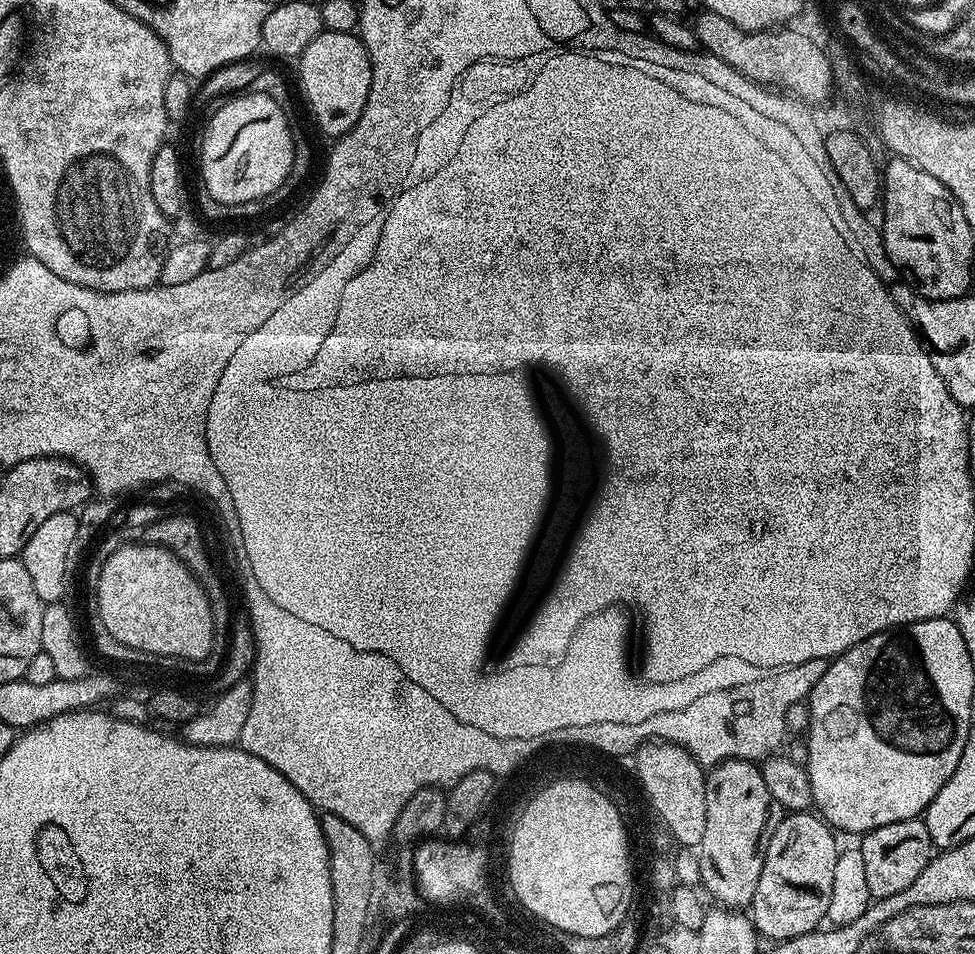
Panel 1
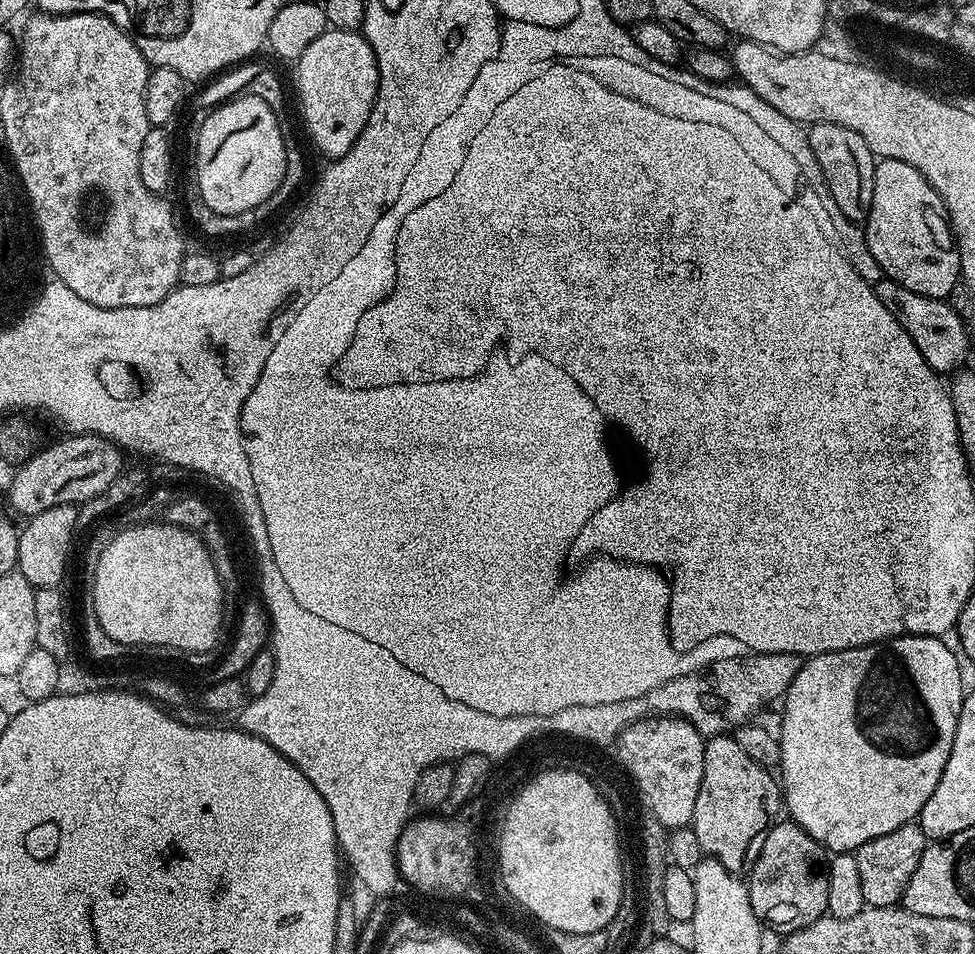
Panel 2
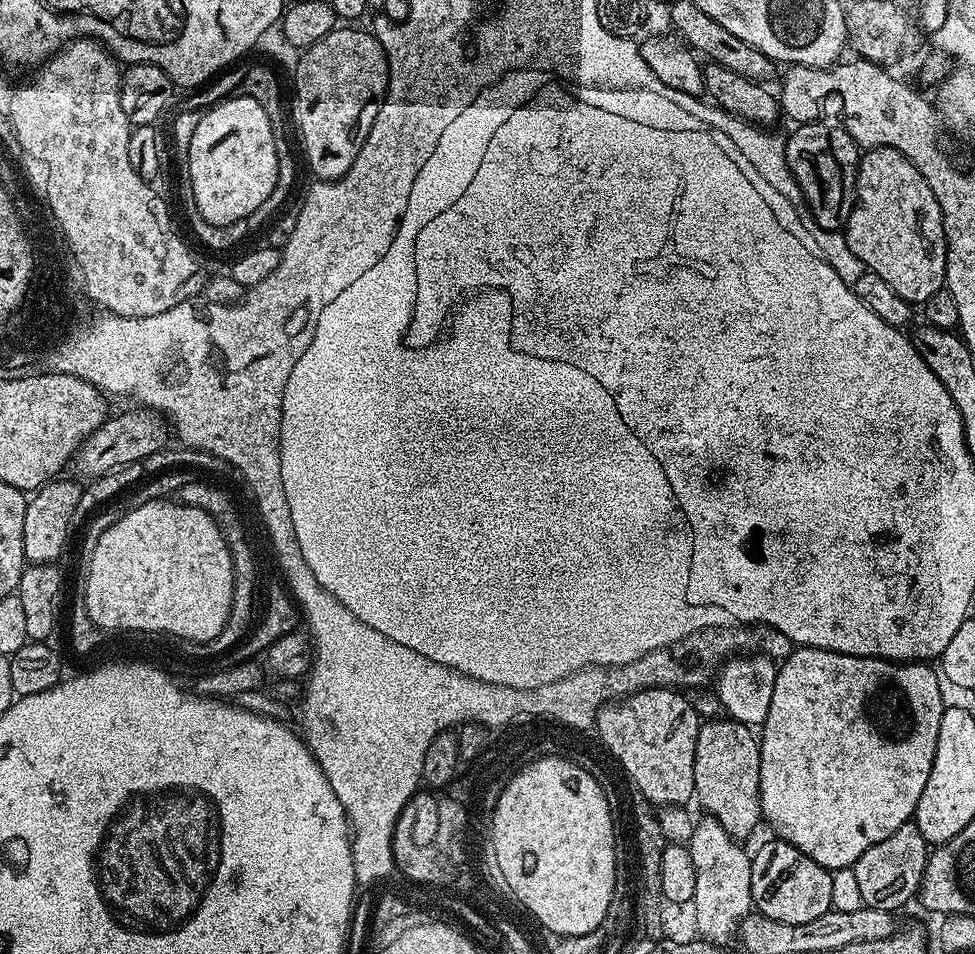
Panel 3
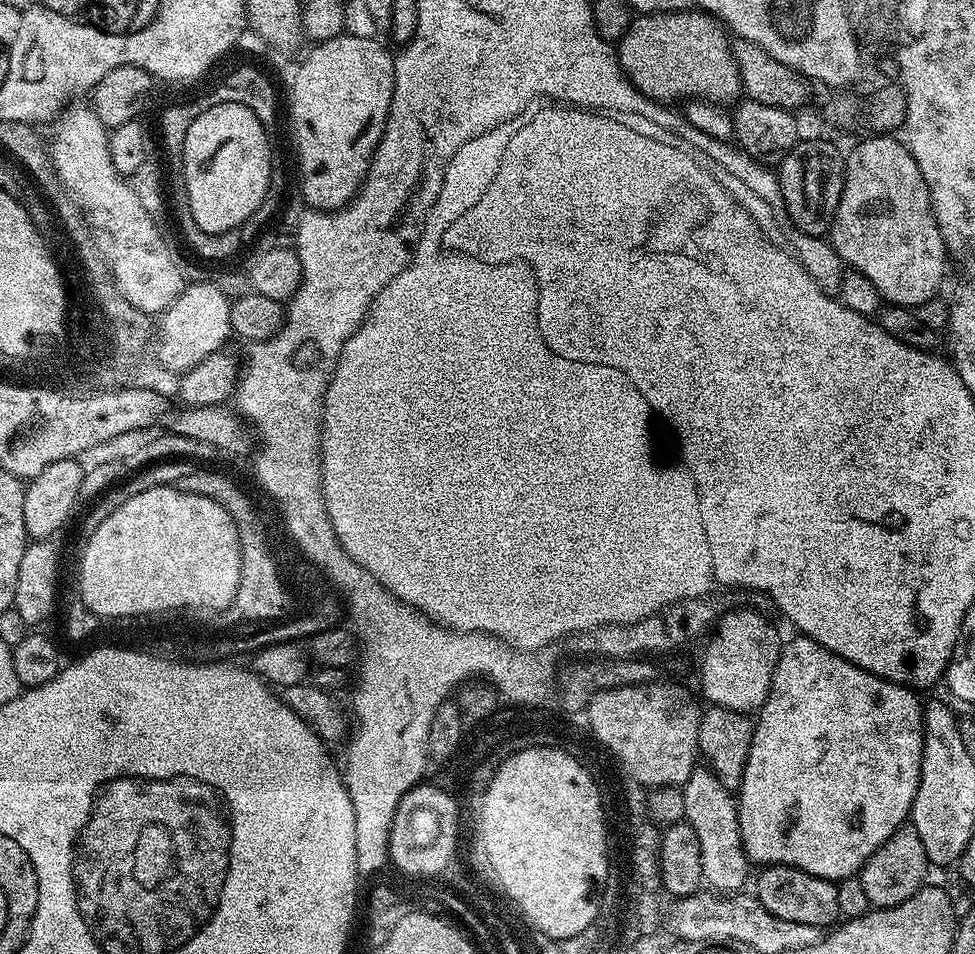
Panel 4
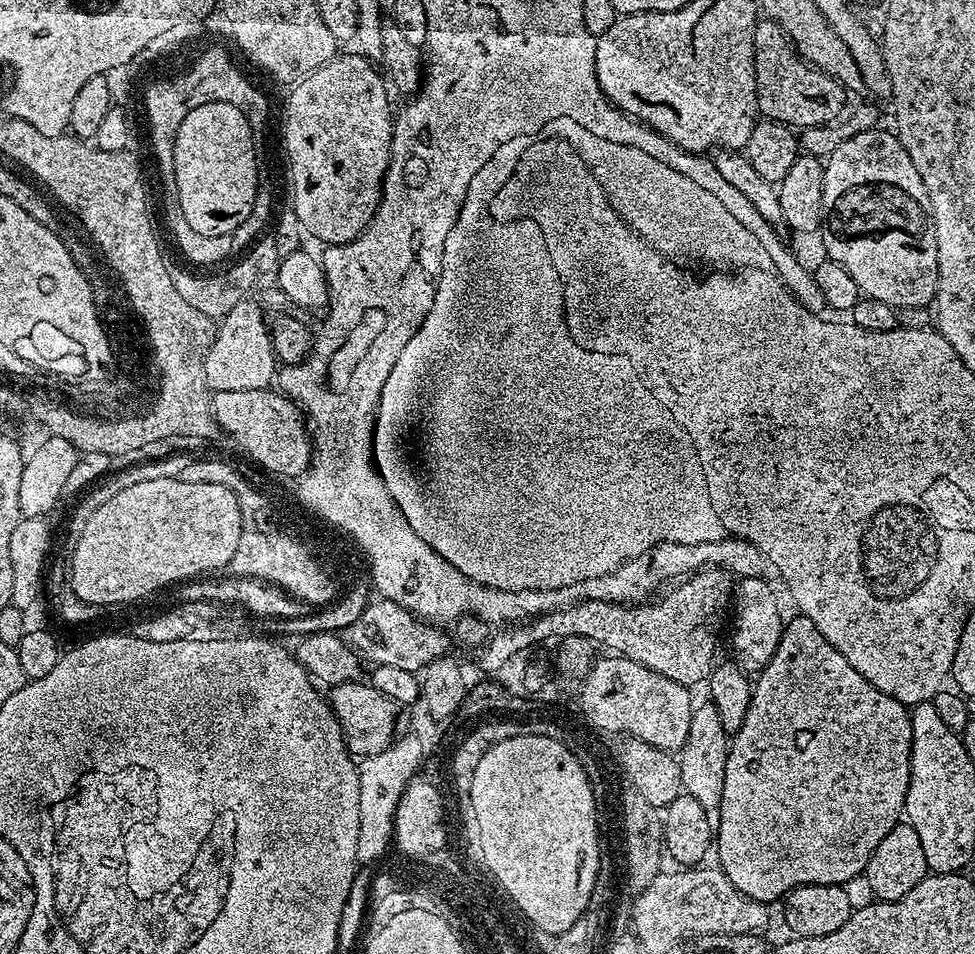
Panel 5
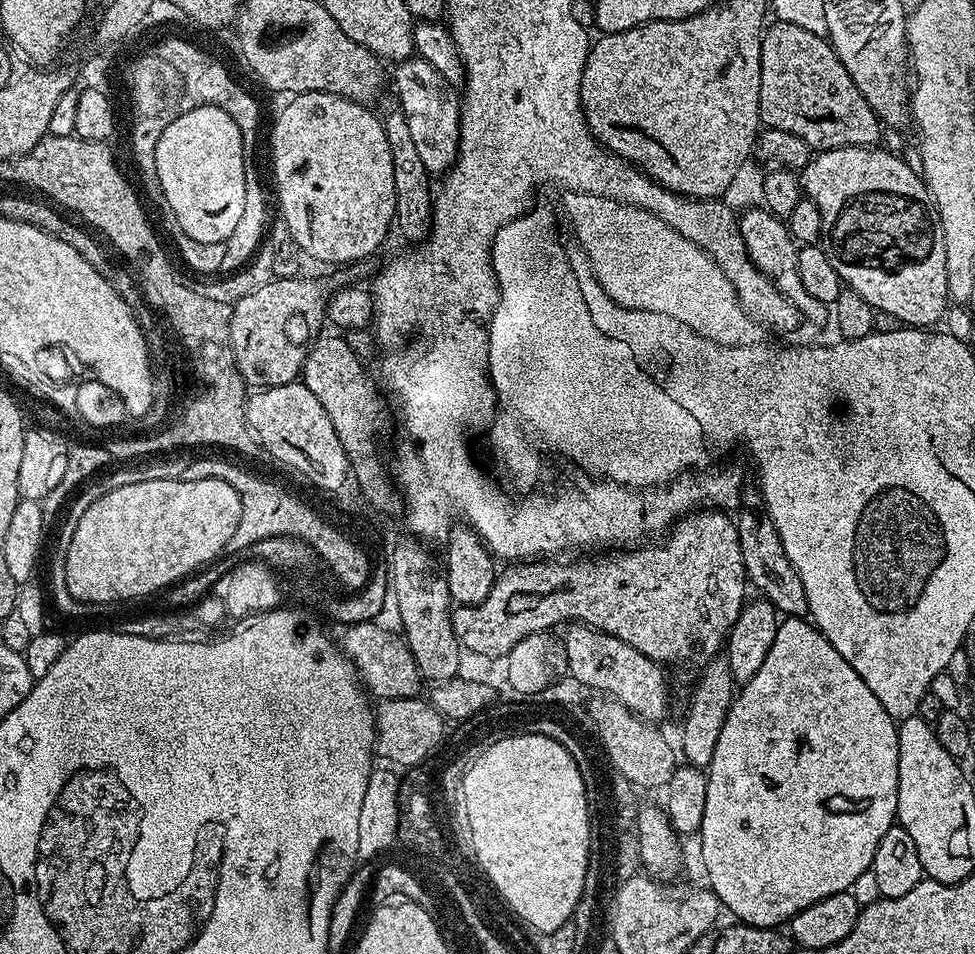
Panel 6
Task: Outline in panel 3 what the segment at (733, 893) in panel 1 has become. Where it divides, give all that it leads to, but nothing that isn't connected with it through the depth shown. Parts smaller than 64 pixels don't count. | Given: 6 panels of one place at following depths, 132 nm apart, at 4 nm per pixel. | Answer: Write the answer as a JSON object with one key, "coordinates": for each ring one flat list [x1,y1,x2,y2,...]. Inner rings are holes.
{"coordinates":[[731,718,705,719,694,750,694,796,733,840,744,842,762,824,760,810,760,742,747,724]]}

